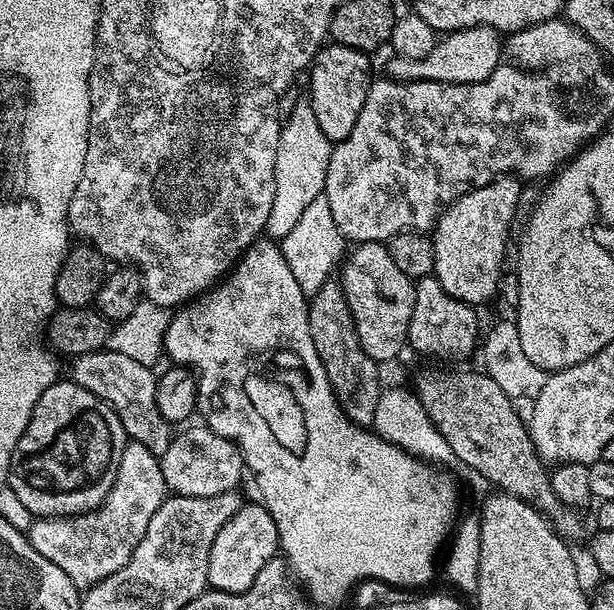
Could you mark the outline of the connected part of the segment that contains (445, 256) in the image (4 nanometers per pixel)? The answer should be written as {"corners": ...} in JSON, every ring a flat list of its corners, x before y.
{"corners":[[498,177,454,199,433,224,433,274,439,285,451,293,451,297,470,305,478,305,498,294,498,283,505,267,505,246,509,243,509,226,513,223,513,214,521,199,521,186,523,183,520,178]]}

